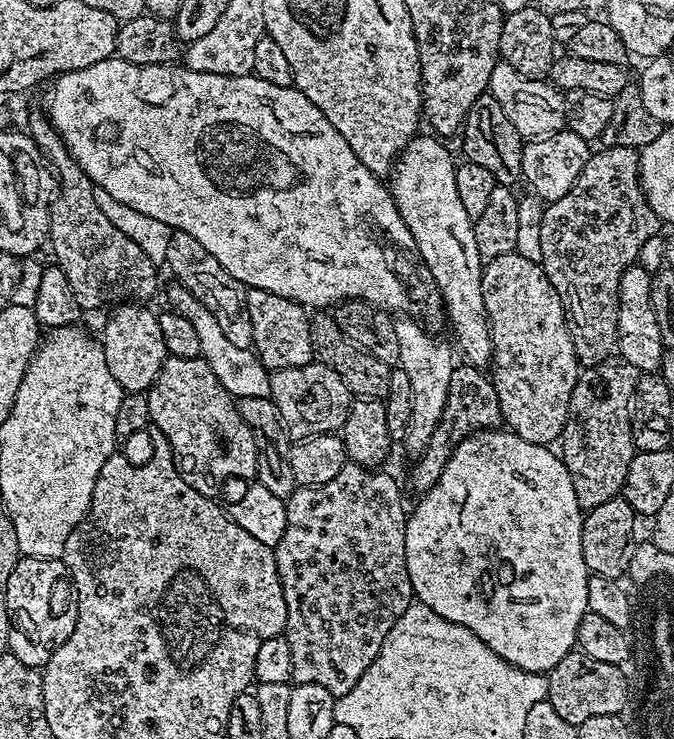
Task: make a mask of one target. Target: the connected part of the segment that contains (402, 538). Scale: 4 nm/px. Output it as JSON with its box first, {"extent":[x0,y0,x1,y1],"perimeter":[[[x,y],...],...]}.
{"extent":[274,462,414,697],"perimeter":[[[351,462],[344,464],[342,470],[330,482],[318,484],[314,488],[297,487],[296,491],[288,497],[286,510],[286,530],[281,540],[274,547],[276,553],[276,565],[282,582],[282,590],[286,598],[286,626],[284,632],[290,642],[290,654],[294,658],[293,681],[296,684],[317,684],[326,686],[334,697],[346,694],[354,690],[358,678],[366,674],[370,662],[378,658],[378,650],[382,650],[382,642],[386,642],[386,634],[394,626],[398,618],[406,610],[406,606],[414,603],[412,587],[410,586],[410,574],[406,570],[406,507],[404,508],[404,496],[396,485],[396,480],[385,470],[373,470],[363,468],[361,464]]]}

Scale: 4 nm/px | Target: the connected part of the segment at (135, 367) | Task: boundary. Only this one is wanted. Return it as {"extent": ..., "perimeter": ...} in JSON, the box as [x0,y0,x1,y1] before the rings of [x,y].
{"extent":[100,302,167,393],"perimeter":[[[129,302],[113,307],[109,314],[102,334],[100,333],[100,341],[110,374],[127,393],[145,393],[152,387],[167,356],[157,313],[148,309],[147,305]]]}

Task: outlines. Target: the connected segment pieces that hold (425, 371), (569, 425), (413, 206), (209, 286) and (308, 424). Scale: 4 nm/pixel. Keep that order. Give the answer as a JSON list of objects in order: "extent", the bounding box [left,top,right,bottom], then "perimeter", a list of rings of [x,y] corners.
[{"extent":[396,318,454,456],"perimeter":[[[400,318],[396,320],[399,348],[399,367],[406,372],[412,383],[414,393],[414,405],[412,420],[407,430],[407,436],[402,441],[403,447],[412,456],[424,452],[433,437],[434,430],[441,420],[442,412],[445,410],[447,396],[449,394],[450,374],[454,370],[454,359],[448,347],[438,342],[432,335],[428,334],[412,318]]]},{"extent":[562,362,641,510],"perimeter":[[[609,362],[607,364],[595,364],[593,368],[584,368],[578,379],[576,379],[574,394],[570,398],[570,406],[568,407],[568,421],[564,427],[562,437],[562,445],[564,444],[562,459],[566,470],[570,474],[570,478],[574,482],[574,494],[578,494],[578,506],[582,510],[587,510],[594,506],[602,506],[602,502],[610,502],[614,497],[623,493],[624,483],[626,482],[626,470],[630,470],[630,462],[637,453],[636,443],[632,440],[632,406],[636,394],[636,382],[640,379],[641,375],[641,372],[634,366],[623,362]]]},{"extent":[390,135,494,370],"perimeter":[[[427,135],[413,136],[404,147],[394,165],[390,191],[398,206],[398,214],[402,214],[402,222],[414,238],[421,260],[434,278],[439,299],[448,306],[452,330],[464,351],[463,359],[475,368],[484,370],[493,363],[494,353],[492,329],[488,314],[484,311],[484,270],[478,254],[478,242],[474,238],[476,225],[459,201],[455,177],[457,161],[452,161],[443,139]]]},{"extent":[166,231,254,348],"perimeter":[[[173,231],[170,250],[166,250],[166,268],[176,275],[175,283],[179,287],[194,294],[194,298],[198,298],[198,302],[202,302],[202,306],[206,306],[206,310],[214,314],[218,327],[225,332],[229,342],[239,348],[252,348],[254,330],[250,322],[250,310],[246,310],[248,289],[242,282],[238,282],[238,278],[234,278],[234,274],[224,269],[222,262],[218,262],[214,254],[203,248],[202,242],[197,242],[185,232]]]},{"extent":[270,362,354,441],"perimeter":[[[313,362],[301,368],[278,368],[270,375],[272,401],[278,406],[289,441],[307,440],[310,436],[327,436],[341,431],[354,399],[352,392],[338,378],[329,364]]]}]

